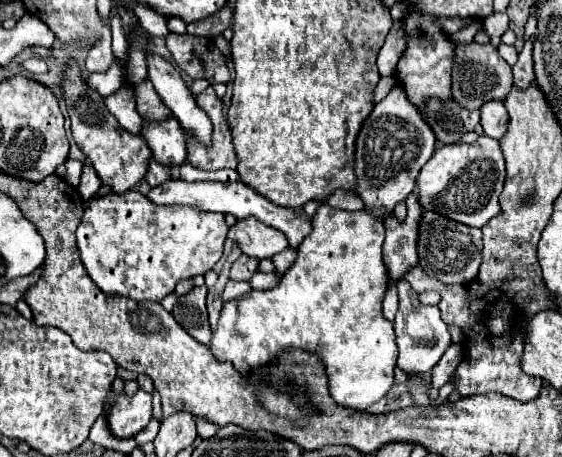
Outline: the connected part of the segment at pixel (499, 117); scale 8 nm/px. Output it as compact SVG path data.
M492 101L492 103L482 105L480 117L482 117L484 135L488 135L492 139L502 139L504 137L510 117L508 117L508 111L506 111L502 101Z

